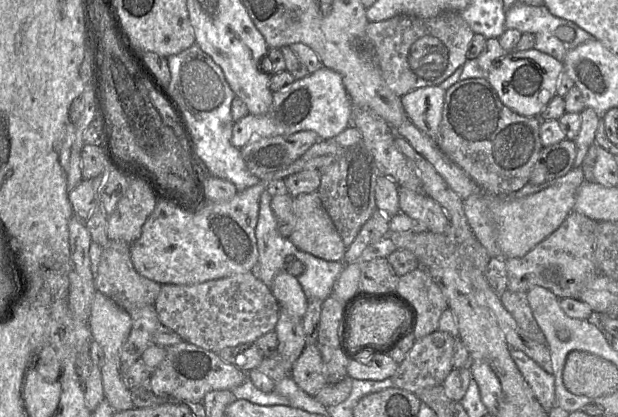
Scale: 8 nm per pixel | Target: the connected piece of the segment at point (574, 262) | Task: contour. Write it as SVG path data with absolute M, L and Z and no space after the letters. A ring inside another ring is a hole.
M572 211L561 225L537 244L525 256L505 260L508 289L528 292L533 287L544 287L559 299L579 299L589 282L598 273L593 260L595 229L598 222Z

